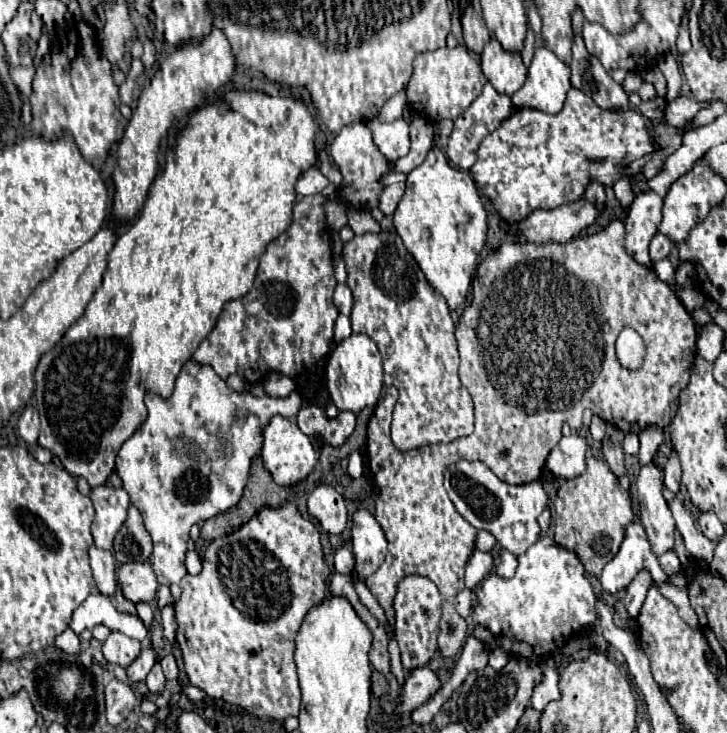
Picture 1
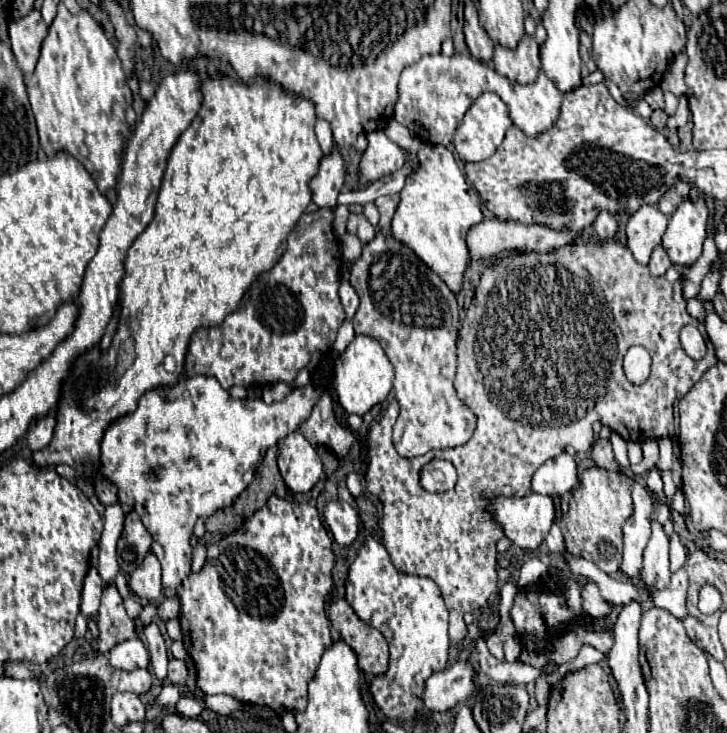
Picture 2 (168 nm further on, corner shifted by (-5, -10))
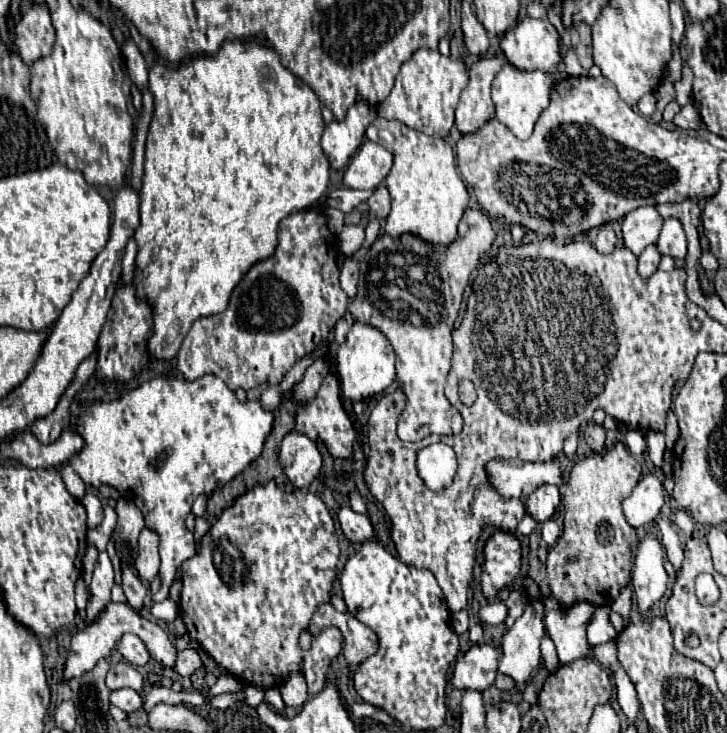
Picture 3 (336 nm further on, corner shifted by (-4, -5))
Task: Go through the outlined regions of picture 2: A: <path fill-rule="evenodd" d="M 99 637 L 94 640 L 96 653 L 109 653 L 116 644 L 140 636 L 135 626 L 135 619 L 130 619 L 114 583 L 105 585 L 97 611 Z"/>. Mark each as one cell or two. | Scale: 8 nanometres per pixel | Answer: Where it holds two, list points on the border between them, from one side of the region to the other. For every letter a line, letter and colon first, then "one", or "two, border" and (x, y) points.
A: one

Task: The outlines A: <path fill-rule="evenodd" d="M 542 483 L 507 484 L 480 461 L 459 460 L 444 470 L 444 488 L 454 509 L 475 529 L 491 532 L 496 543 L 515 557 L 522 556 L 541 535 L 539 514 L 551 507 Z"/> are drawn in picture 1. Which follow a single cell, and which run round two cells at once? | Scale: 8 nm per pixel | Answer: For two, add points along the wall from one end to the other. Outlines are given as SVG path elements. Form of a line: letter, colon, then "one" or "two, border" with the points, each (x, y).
A: one

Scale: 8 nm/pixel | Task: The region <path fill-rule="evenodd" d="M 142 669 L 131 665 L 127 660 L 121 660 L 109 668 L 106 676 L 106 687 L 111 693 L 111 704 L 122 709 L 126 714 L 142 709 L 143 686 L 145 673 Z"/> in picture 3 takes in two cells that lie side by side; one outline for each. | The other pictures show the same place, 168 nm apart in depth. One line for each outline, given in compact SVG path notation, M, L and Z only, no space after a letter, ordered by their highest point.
M121 660L109 668L106 676L106 687L110 692L116 689L131 688L143 695L145 673L141 675L142 669L131 665L127 660Z
M124 688L116 689L111 693L111 704L116 705L119 709L122 709L126 714L142 709L143 696L135 689Z

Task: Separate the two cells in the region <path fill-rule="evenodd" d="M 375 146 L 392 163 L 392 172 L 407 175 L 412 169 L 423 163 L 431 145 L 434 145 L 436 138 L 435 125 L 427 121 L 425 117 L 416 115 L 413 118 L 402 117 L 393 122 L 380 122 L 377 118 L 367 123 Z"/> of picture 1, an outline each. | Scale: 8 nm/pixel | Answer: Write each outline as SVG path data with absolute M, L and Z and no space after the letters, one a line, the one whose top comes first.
M416 115L413 118L409 118L408 124L411 141L408 154L399 157L392 163L392 172L405 175L423 163L436 138L435 125L427 121L425 117Z
M405 117L393 122L380 122L377 118L367 123L375 146L389 160L395 162L410 149L409 124Z

